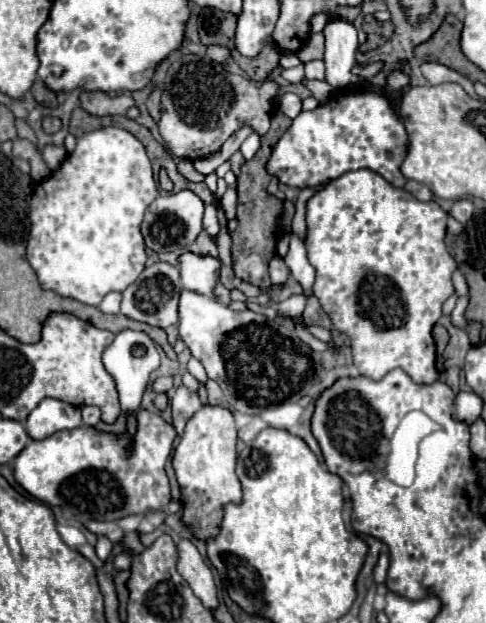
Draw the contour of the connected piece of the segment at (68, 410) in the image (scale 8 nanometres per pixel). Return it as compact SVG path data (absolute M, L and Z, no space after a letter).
M43 399L27 417L25 429L31 439L45 439L61 429L81 427L81 409L57 399Z

